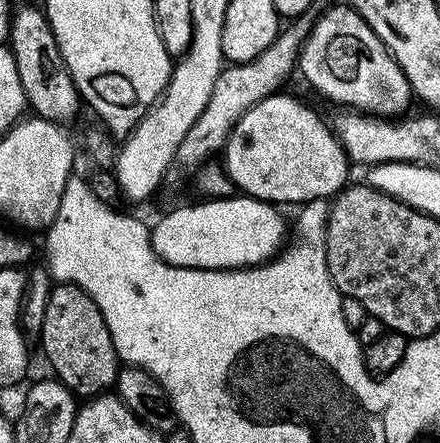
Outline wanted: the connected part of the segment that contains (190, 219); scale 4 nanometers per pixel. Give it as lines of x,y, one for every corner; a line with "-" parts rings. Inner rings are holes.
239,194
237,197
229,198
207,198
204,203
194,203
191,207
178,207
175,211
170,211
158,224
153,224
150,232
150,244
154,246
154,252
162,259
163,263
170,263
174,267
201,267
208,271
229,271
240,267
257,267
258,264
267,262
277,256
283,246
286,231
288,235
288,223
282,220
282,215
277,206
262,202
261,199
252,199
248,195

